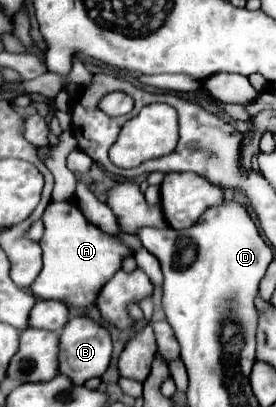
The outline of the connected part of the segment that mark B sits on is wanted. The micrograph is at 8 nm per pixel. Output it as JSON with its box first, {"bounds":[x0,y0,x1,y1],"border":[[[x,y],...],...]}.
{"bounds":[58,316,112,386],"border":[[[80,316],[72,318],[60,332],[58,372],[68,376],[74,386],[82,386],[90,378],[100,378],[110,364],[110,356],[112,356],[112,340],[108,330],[88,318],[80,318]]]}

